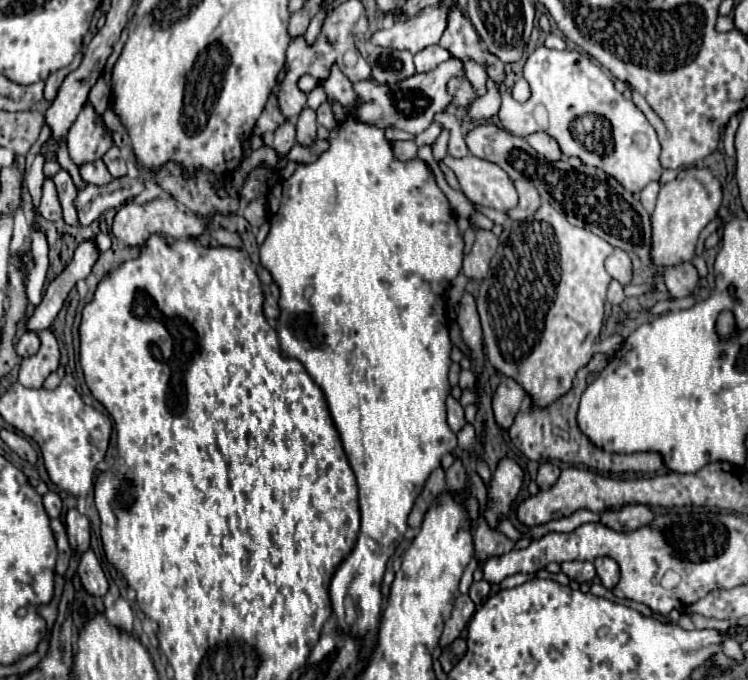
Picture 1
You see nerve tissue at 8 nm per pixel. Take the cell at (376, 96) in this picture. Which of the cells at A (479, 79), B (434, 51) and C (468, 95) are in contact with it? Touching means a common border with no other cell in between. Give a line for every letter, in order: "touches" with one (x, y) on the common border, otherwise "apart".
A: touches (464, 68)
B: touches (434, 68)
C: touches (447, 86)

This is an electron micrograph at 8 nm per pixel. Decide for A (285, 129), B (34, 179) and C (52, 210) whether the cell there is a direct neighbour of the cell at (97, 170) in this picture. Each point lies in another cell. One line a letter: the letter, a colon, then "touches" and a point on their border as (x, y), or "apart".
A: apart
B: apart
C: apart

